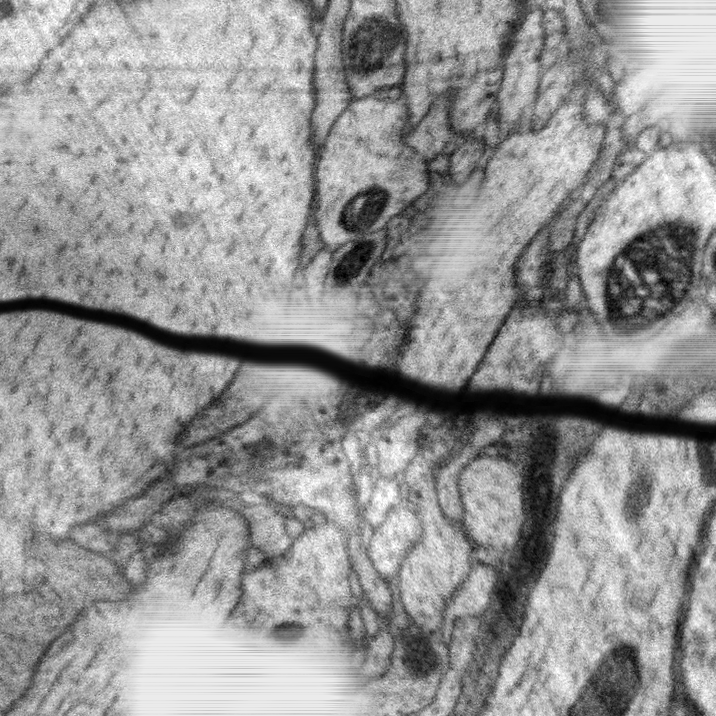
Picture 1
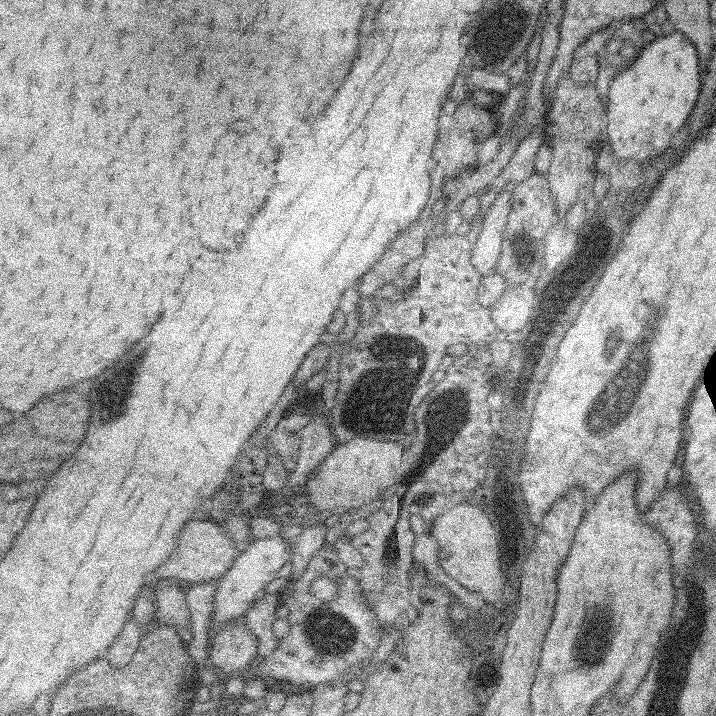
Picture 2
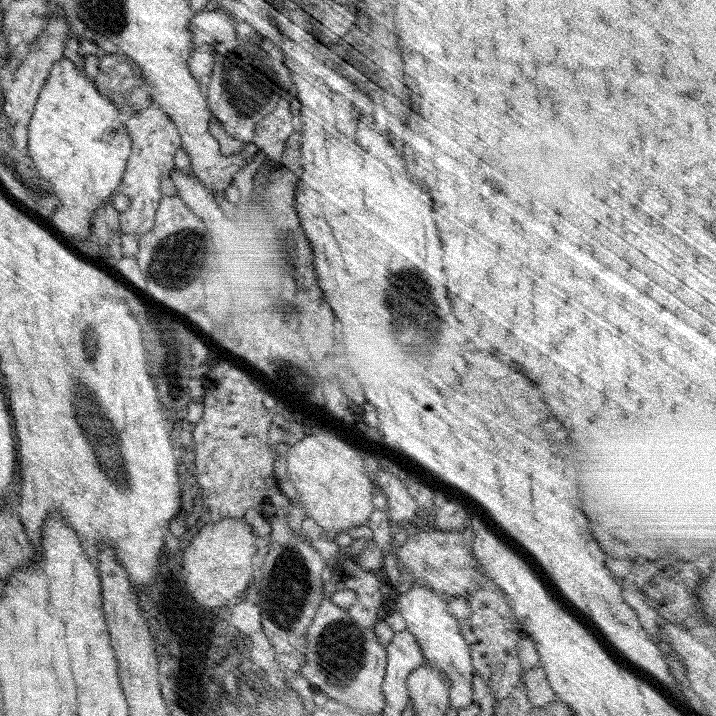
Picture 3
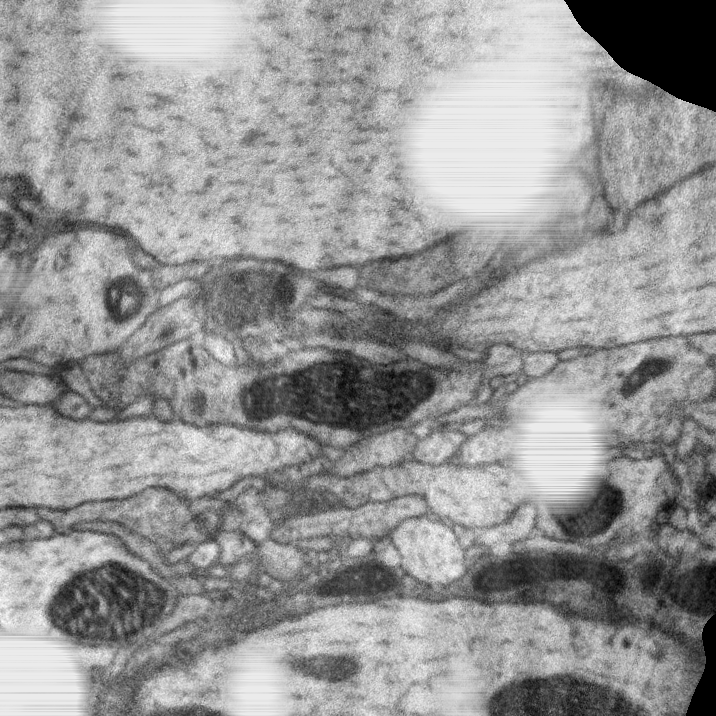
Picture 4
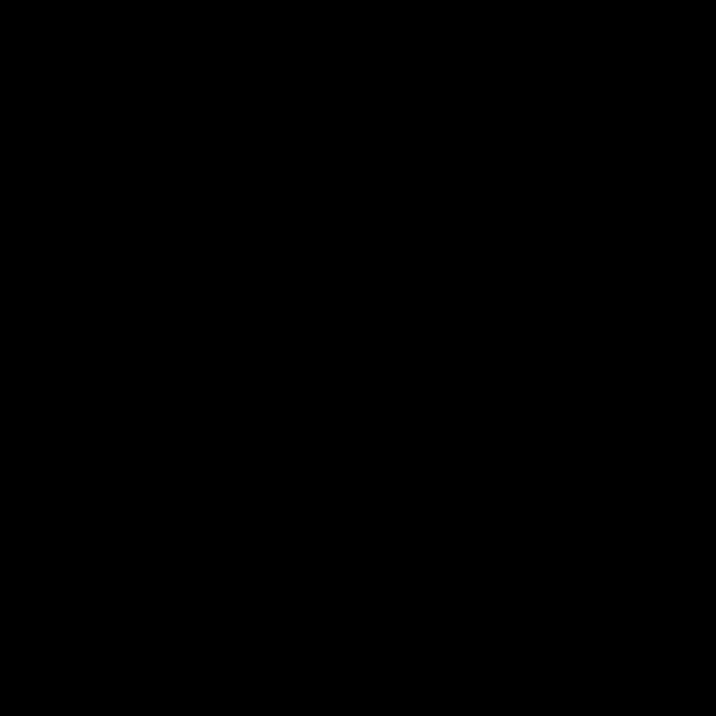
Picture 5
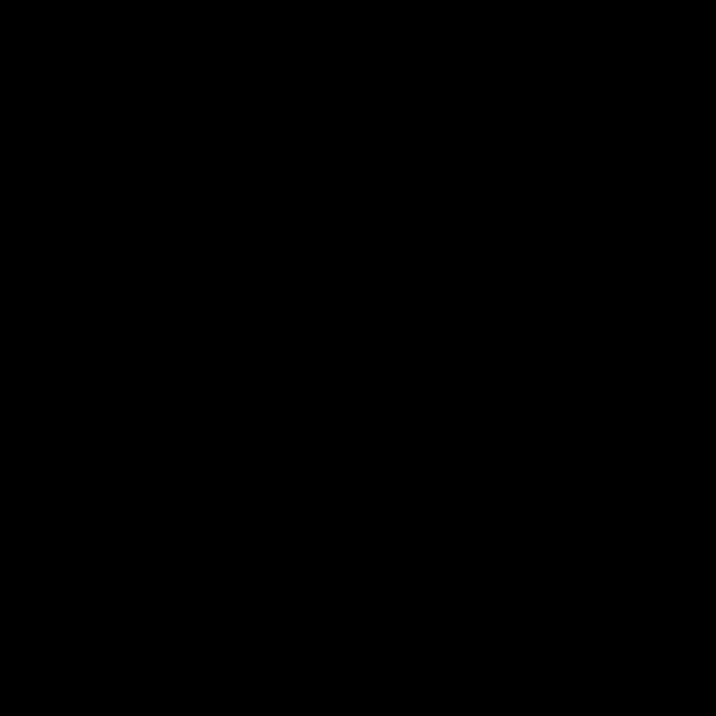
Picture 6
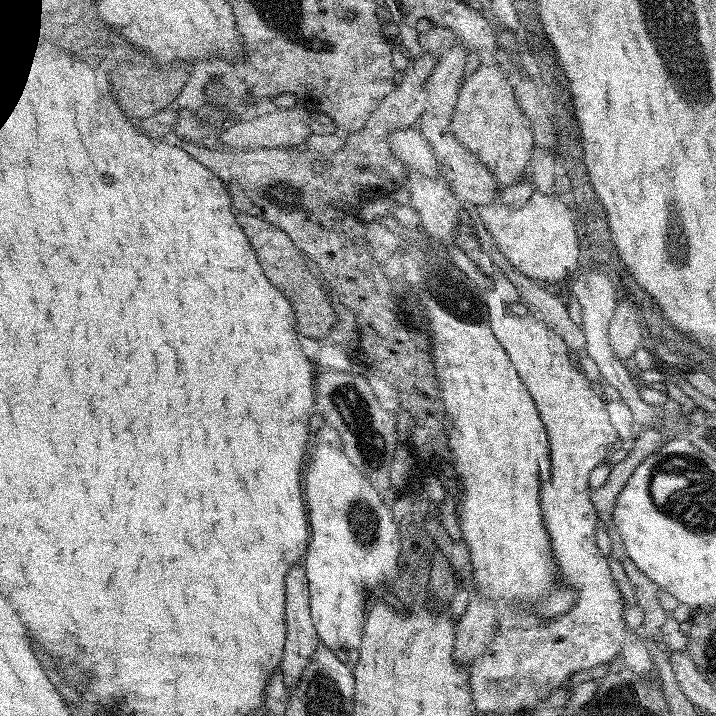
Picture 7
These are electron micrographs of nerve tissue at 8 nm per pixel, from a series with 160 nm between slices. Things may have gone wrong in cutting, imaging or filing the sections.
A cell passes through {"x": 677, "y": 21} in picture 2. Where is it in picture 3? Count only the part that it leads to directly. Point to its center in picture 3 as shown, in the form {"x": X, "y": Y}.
{"x": 30, "y": 79}

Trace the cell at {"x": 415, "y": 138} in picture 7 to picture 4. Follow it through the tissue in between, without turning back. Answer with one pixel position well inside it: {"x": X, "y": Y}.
{"x": 443, "y": 445}

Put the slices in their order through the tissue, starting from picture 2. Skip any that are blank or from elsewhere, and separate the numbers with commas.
2, 3, 4, 1, 7

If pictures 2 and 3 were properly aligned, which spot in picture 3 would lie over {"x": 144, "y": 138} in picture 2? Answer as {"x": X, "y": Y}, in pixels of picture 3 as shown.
{"x": 584, "y": 194}

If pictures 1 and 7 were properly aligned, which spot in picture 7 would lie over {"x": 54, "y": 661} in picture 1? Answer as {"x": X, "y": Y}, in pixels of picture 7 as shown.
{"x": 106, "y": 17}

